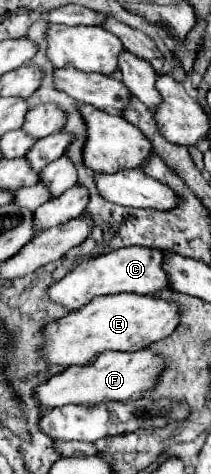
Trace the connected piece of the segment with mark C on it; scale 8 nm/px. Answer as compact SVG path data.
M123 247L79 263L71 273L67 273L63 279L47 287L47 297L49 301L63 305L67 309L79 309L83 307L83 303L89 303L97 295L117 295L117 293L149 295L165 287L167 287L167 279L165 279L165 271L161 269L159 249Z

